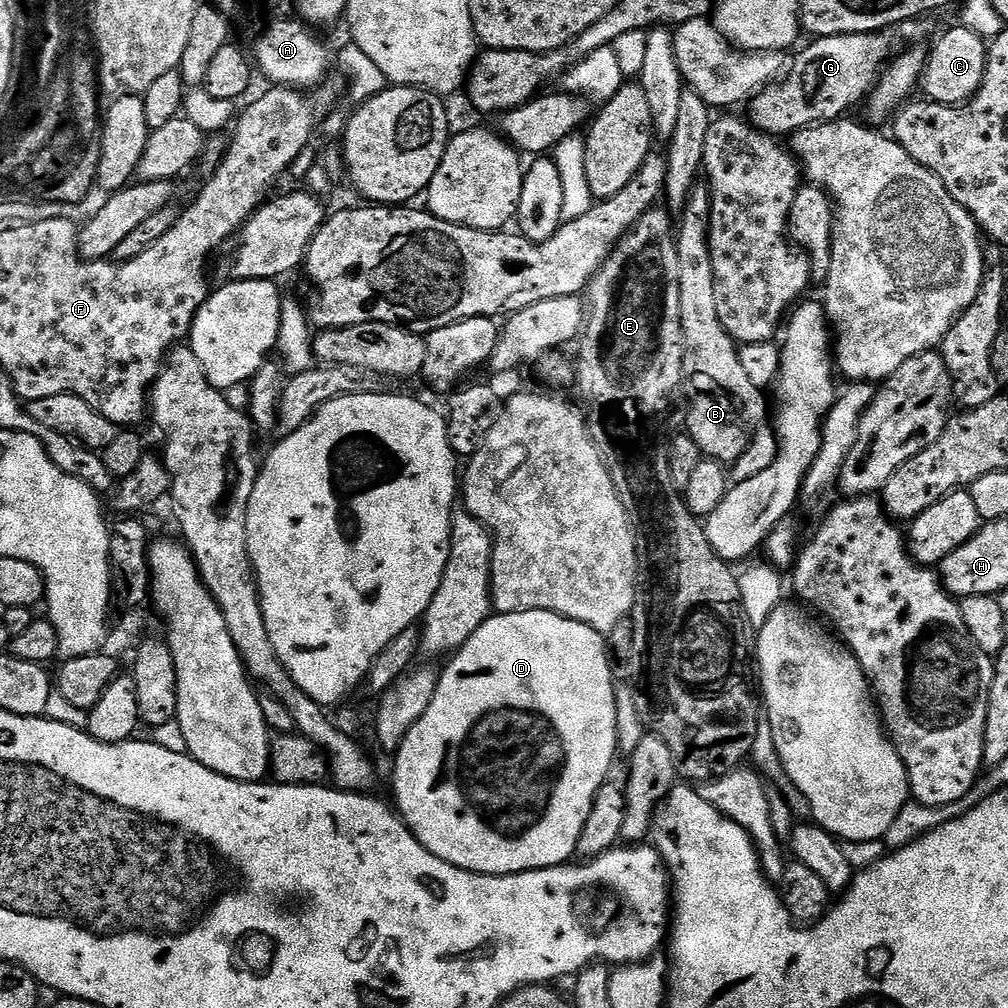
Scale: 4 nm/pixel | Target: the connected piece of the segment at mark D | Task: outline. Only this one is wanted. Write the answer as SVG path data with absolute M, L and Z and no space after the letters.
M546 610L493 614L489 616L487 622L454 653L447 663L448 662L449 664L445 666L444 672L442 668L442 671L439 673L436 682L436 693L430 702L430 706L426 710L426 714L422 714L422 718L418 723L408 731L399 751L394 754L396 765L392 768L392 792L396 795L396 804L394 803L395 811L398 813L400 819L407 824L412 835L418 838L418 842L422 842L422 846L426 846L426 850L430 850L430 854L434 854L438 858L450 862L455 868L461 868L467 872L477 872L483 876L512 876L516 872L533 872L539 868L556 868L559 864L569 863L569 861L576 856L576 847L578 846L578 838L582 834L582 826L586 826L586 818L590 818L594 794L598 794L598 790L609 779L608 771L612 768L612 759L618 756L616 746L617 685L615 683L612 684L612 668L614 669L614 664L610 659L610 649L605 637L601 635L601 633L595 632L588 624L583 624L577 620L571 620L570 618L559 616Z

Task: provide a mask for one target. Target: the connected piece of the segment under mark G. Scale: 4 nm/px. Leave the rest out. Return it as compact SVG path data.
M914 19L904 24L893 24L883 32L813 39L812 45L797 60L795 57L783 80L768 85L748 101L748 123L770 136L788 138L804 128L813 128L815 124L841 119L851 104L858 103L860 99L861 103L871 93L894 54L911 45L908 44L911 40L923 38L924 28L920 24L923 23L919 19Z

